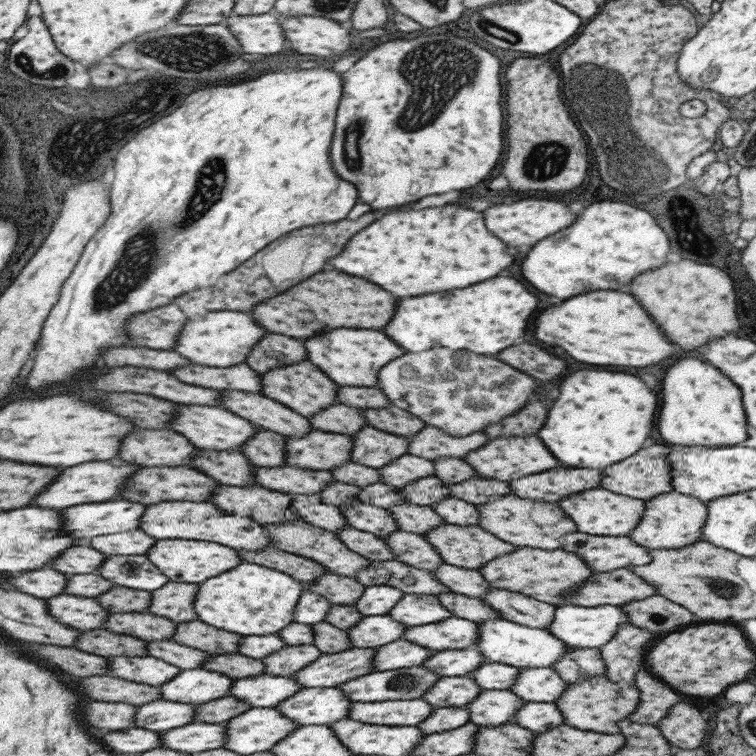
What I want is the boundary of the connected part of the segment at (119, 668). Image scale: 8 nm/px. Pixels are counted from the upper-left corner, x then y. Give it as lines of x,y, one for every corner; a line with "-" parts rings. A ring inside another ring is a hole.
154,656
108,657
108,674
131,682
159,686
179,674
180,668

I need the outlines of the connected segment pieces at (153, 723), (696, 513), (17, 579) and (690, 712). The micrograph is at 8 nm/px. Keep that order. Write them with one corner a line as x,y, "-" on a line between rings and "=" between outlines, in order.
161,698
136,706
132,715
135,728
159,733
193,722
194,705
166,701
=
673,490
644,500
645,510
638,525
631,529
628,537
646,549
683,548
702,538
702,528
707,518
707,507
698,498
=
47,566
43,570
35,569
12,573
11,577
8,577
3,584
13,590
35,596
35,598
51,598
51,596
64,593
68,577
=
686,699
671,706
666,717
655,726
675,749
699,748
709,734
709,724

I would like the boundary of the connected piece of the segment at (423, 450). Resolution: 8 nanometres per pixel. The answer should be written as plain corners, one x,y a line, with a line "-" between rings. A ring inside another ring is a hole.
425,425
420,432
407,437
407,440
409,441
407,454
435,461
439,457
457,459
465,457
467,452
487,444
488,438
479,430
467,436
449,436
445,431

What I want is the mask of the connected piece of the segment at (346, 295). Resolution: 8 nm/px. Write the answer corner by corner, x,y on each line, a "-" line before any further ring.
323,270
299,282
285,294
279,294
271,300
264,298
249,314
253,315
255,324
263,327
267,333
305,340
327,332
329,328
383,328
395,314
395,302
397,300
393,296
363,278
353,278
335,270

